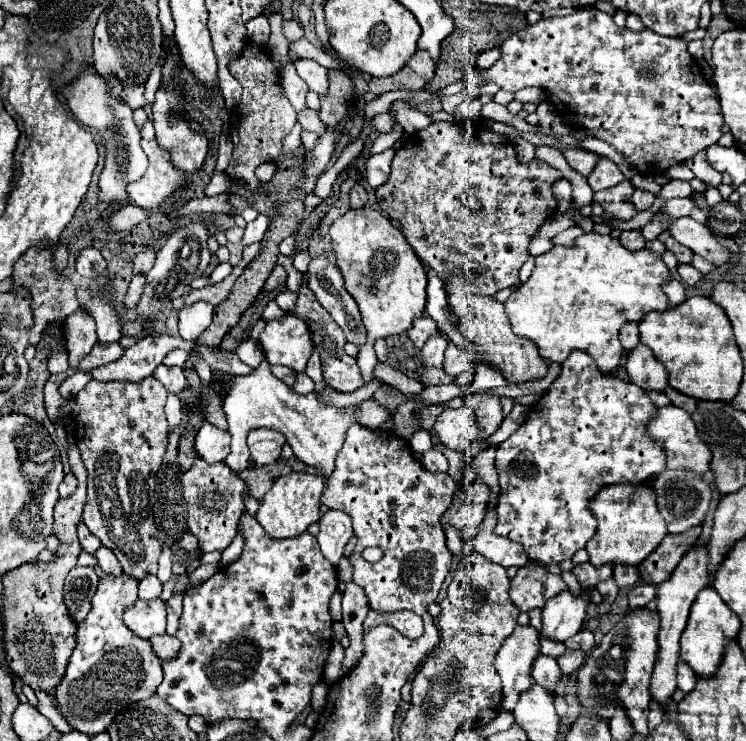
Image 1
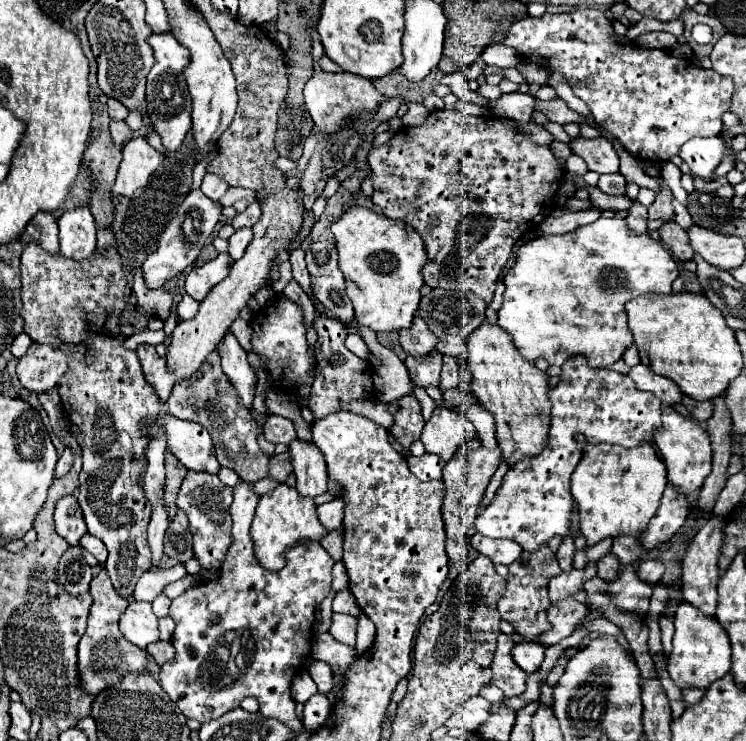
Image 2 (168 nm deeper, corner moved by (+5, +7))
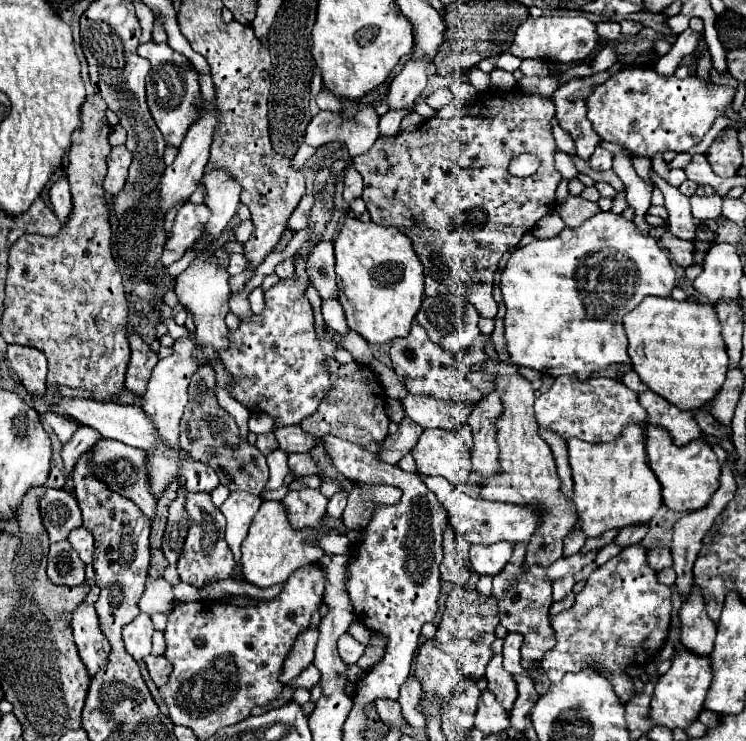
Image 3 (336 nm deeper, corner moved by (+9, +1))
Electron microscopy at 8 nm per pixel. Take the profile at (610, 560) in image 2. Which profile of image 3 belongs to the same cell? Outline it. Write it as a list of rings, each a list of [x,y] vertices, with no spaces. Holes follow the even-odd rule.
[[[610,543],[610,545],[606,545],[606,547],[602,547],[600,551],[598,551],[598,555],[596,555],[596,565],[604,565],[606,561],[610,561],[614,555],[618,555],[622,551],[622,547],[618,547],[616,543]]]

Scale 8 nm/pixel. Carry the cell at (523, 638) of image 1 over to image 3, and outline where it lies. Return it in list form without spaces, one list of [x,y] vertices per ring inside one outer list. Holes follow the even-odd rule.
[[[496,653],[488,667],[486,667],[486,681],[488,681],[488,689],[496,695],[496,699],[500,701],[500,705],[510,711],[514,701],[516,701],[516,681],[512,675],[508,675],[502,667],[502,653]]]

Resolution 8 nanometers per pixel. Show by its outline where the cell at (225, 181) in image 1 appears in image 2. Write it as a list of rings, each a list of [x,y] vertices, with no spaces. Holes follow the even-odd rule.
[[[200,189],[190,191],[186,195],[186,201],[178,209],[178,215],[170,221],[170,225],[162,233],[158,249],[152,255],[148,255],[148,259],[142,265],[146,287],[148,289],[160,289],[168,279],[180,275],[186,267],[194,265],[200,249],[204,247],[206,239],[212,235],[216,223],[220,221],[220,215],[222,215],[222,207],[218,207],[216,201],[208,199]]]

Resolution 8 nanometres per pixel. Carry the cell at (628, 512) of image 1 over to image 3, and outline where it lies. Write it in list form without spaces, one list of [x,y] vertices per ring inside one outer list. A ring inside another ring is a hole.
[[[628,425],[628,429],[624,429],[614,443],[586,443],[580,439],[570,439],[568,457],[574,479],[578,521],[586,537],[598,537],[606,529],[650,523],[662,507],[660,483],[648,467],[644,429],[640,425]]]

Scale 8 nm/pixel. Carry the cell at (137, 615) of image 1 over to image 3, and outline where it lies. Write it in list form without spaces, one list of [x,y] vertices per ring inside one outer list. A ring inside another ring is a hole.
[[[140,613],[132,623],[128,623],[122,631],[128,655],[132,655],[136,661],[148,657],[152,653],[152,633],[152,619],[144,613]]]

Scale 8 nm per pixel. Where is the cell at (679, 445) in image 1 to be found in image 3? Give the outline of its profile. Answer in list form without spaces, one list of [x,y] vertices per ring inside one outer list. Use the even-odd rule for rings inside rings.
[[[652,423],[646,425],[644,433],[646,433],[648,463],[662,485],[664,505],[668,505],[674,511],[702,509],[718,489],[718,477],[720,477],[720,463],[712,447],[704,439],[694,439],[692,443],[680,447],[672,443],[672,435],[668,435],[668,431],[652,427]]]

